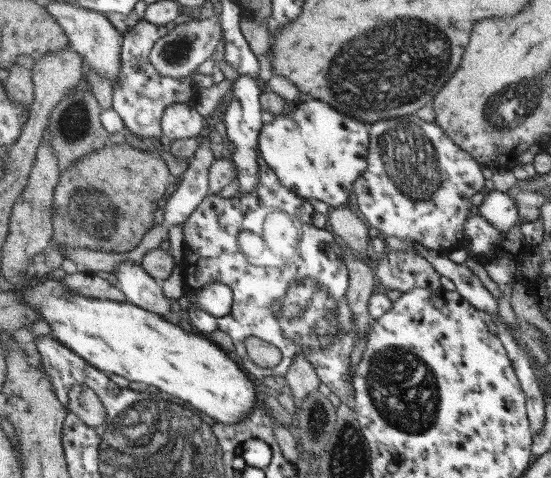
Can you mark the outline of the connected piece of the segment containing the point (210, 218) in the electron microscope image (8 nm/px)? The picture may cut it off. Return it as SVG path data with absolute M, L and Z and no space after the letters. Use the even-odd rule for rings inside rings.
M259 151L259 168L261 181L255 191L241 193L232 198L225 198L210 193L201 205L189 216L182 225L183 245L183 276L187 290L199 290L207 283L221 281L233 289L234 301L232 310L225 317L215 317L205 309L193 305L189 309L187 320L192 327L200 332L213 333L215 329L225 331L233 339L235 352L243 361L243 366L256 380L267 375L285 377L297 354L305 354L315 366L319 379L329 387L341 403L348 404L347 383L355 389L355 370L351 375L351 353L357 343L357 323L353 311L349 307L347 290L349 290L350 273L346 261L337 256L338 244L335 233L324 228L313 227L313 205L311 200L299 197L291 189L287 189L272 170ZM247 337L258 337L276 346L282 353L282 359L274 368L259 367L251 361L245 348Z

